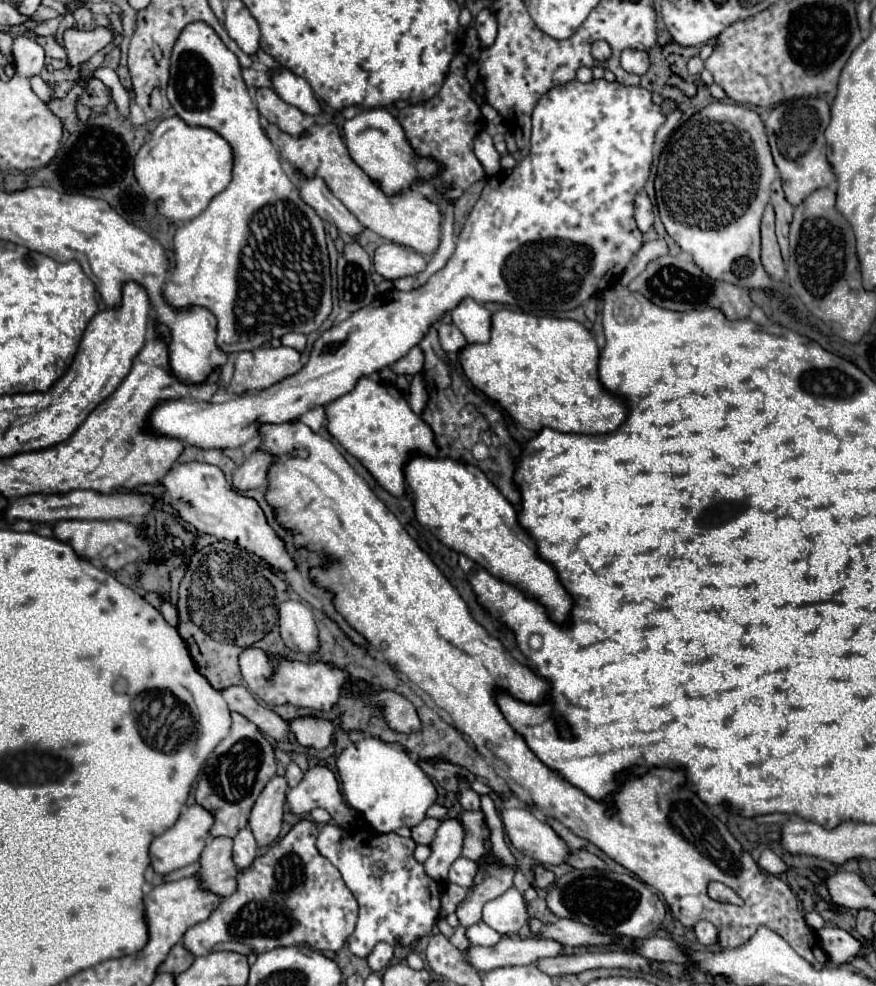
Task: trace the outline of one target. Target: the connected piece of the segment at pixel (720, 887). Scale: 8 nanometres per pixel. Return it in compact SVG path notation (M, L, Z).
M709 882L709 896L717 902L729 902L735 906L743 904L743 898L735 890L731 890L729 886L725 886L721 882Z

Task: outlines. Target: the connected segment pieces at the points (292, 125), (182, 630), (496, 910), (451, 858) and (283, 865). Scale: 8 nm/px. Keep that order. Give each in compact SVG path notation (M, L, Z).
M257 88L255 94L257 100L257 110L263 118L267 118L271 124L279 126L283 132L293 134L293 136L301 136L305 130L301 126L303 120L303 112L297 110L295 106L283 102L273 88Z
M215 542L193 554L185 576L191 576L191 582L183 582L183 592L179 592L177 630L187 642L197 670L215 690L243 684L237 666L241 648L285 648L281 636L273 634L277 624L277 608L285 600L305 600L273 570L269 570L269 566L255 562L231 542Z
M513 884L503 896L491 900L483 908L483 922L501 936L515 934L529 920L521 886Z
M459 818L443 820L435 840L431 842L433 854L423 864L425 872L431 878L435 878L435 880L447 880L449 866L461 856L463 838L465 838L465 830L463 830L463 824L461 824Z
M301 818L279 842L275 842L265 854L257 856L247 870L241 870L237 876L237 892L229 898L223 898L219 908L209 916L209 920L191 926L185 936L185 948L195 956L205 956L211 950L219 950L219 942L243 942L257 954L263 954L279 946L297 946L309 944L313 950L339 950L345 940L355 930L359 904L351 890L345 886L339 870L317 850L315 842L319 828L315 822Z

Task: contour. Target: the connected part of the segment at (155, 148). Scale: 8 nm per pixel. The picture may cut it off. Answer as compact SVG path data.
M165 118L157 124L151 140L145 142L133 162L135 178L145 196L157 204L157 210L175 222L187 222L199 216L211 198L231 182L233 154L231 146L209 128L187 126L181 118Z

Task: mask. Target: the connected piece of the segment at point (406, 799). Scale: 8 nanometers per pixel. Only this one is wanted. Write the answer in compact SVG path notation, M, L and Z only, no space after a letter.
M367 736L345 748L337 758L337 770L347 804L363 814L377 832L393 832L401 826L415 828L425 820L429 806L437 802L437 790L421 766L403 750L393 750L379 738Z

